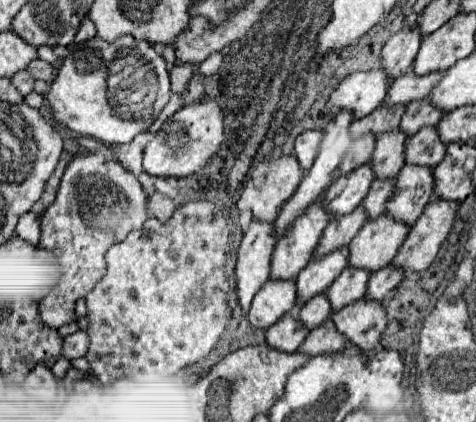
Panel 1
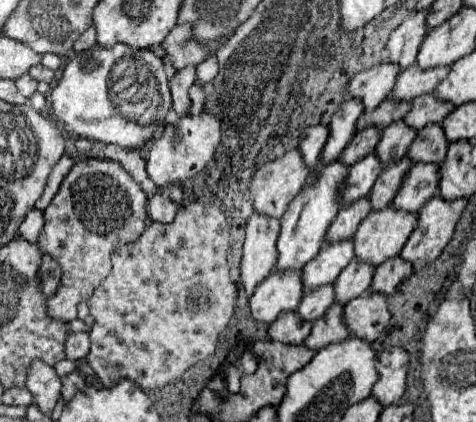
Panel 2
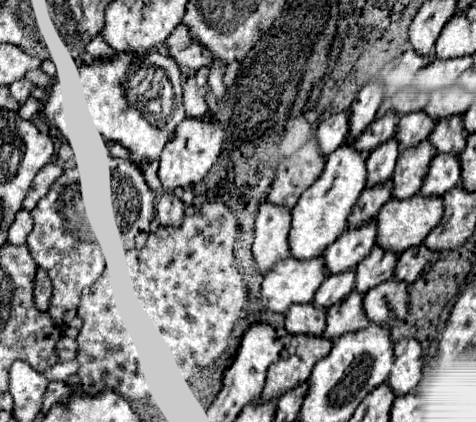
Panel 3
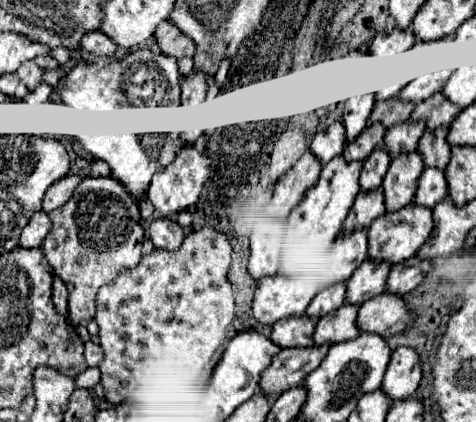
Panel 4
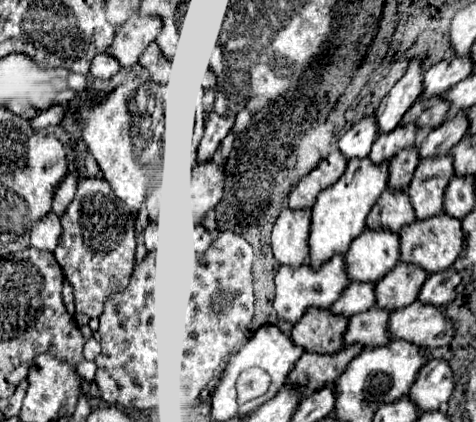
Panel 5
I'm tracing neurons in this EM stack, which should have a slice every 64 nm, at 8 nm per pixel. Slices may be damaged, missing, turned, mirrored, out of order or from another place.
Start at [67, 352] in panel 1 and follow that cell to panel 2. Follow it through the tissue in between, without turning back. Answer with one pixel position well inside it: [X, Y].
[78, 348]

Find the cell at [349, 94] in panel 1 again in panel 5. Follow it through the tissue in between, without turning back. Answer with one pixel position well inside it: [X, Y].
[443, 77]

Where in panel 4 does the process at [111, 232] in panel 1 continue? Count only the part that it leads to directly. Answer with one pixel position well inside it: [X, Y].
[97, 233]

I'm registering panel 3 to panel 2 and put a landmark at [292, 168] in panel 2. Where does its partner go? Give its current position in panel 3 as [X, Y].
[304, 164]

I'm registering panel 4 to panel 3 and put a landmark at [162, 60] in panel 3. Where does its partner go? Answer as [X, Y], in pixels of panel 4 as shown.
[156, 51]

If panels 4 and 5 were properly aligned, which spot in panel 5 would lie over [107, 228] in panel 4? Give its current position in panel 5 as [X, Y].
[107, 227]

